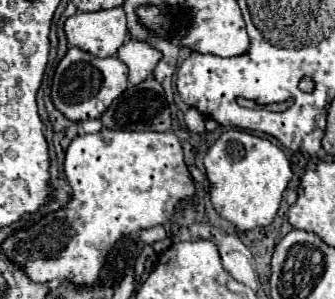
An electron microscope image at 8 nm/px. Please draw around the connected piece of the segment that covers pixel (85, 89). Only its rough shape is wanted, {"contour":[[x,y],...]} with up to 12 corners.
{"contour":[[70,48],[52,102],[68,120],[100,118],[126,90],[118,56]]}

